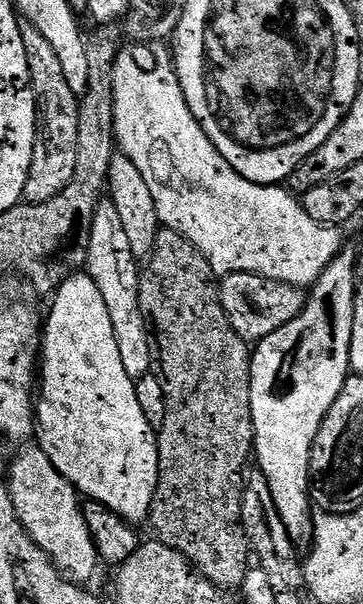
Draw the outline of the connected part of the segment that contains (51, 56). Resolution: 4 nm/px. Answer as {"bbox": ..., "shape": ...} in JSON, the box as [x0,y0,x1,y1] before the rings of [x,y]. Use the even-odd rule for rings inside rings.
{"bbox":[22,22,80,203],"shape":[[[29,22],[22,23],[24,53],[28,53],[30,83],[38,100],[38,138],[34,141],[32,165],[26,182],[24,196],[27,203],[46,203],[56,193],[60,193],[74,179],[78,168],[78,150],[76,149],[76,129],[80,129],[78,112],[79,96],[72,93],[68,80],[64,77],[64,68],[60,57],[48,43],[47,38]]]}

